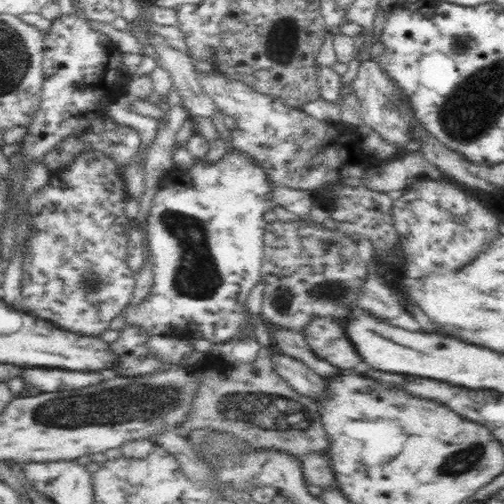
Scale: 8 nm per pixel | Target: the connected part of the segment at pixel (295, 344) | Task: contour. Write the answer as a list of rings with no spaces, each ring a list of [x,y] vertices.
[[[269,328],[269,332],[272,337],[273,349],[282,354],[287,354],[295,360],[304,362],[304,365],[310,367],[316,374],[328,378],[337,375],[336,372],[340,372],[338,367],[334,367],[334,365],[318,358],[318,356],[307,347],[308,343],[302,331]]]

